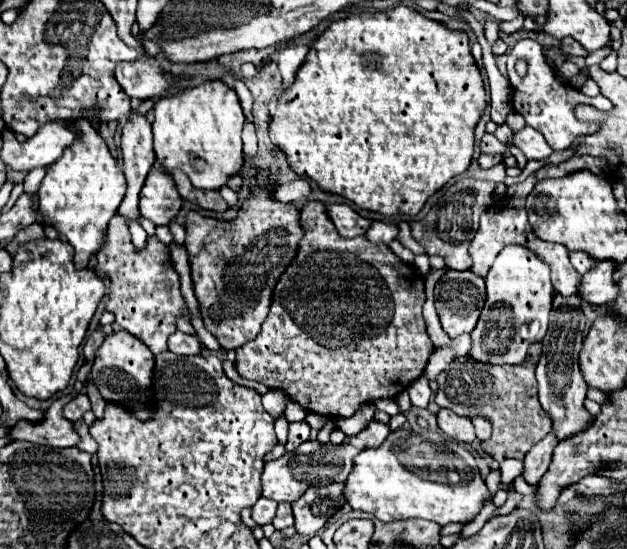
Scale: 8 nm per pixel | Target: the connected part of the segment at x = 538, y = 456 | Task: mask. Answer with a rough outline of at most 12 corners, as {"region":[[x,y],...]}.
{"region":[[548,433],[524,457],[522,477],[538,485],[558,441]]}

